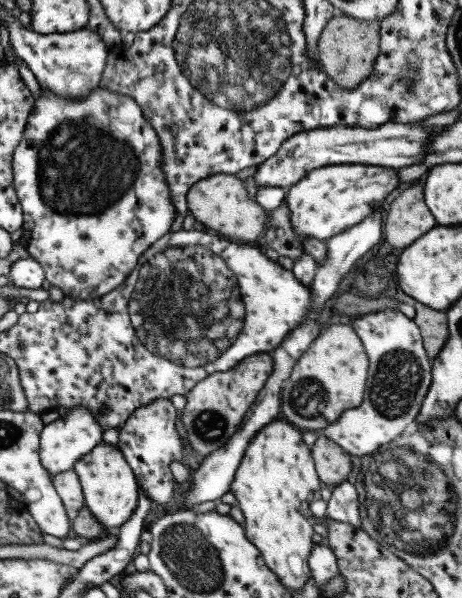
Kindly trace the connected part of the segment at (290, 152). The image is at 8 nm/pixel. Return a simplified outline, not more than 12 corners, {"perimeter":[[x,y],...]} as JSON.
{"perimeter":[[385,122],[289,136],[255,186],[291,187],[330,164],[423,162],[434,129]]}

